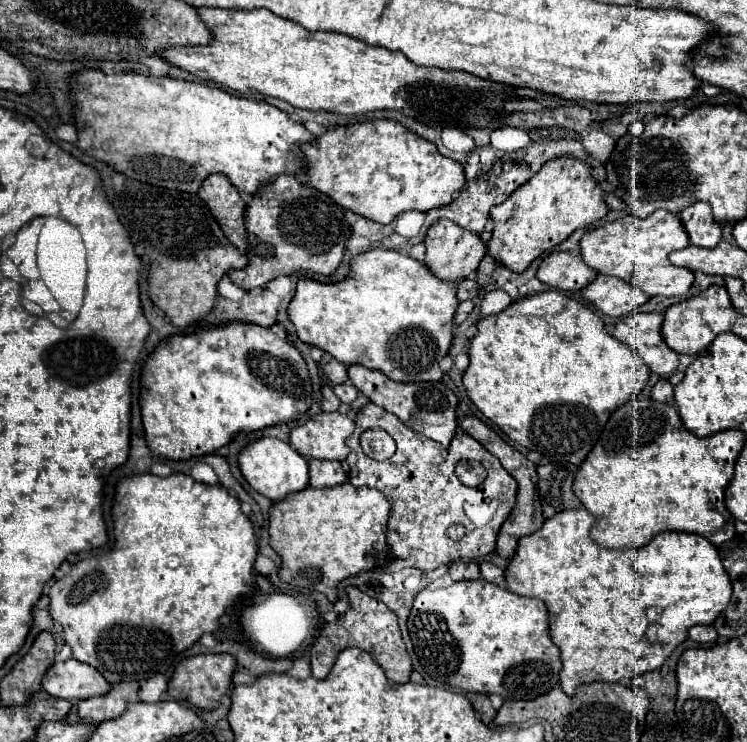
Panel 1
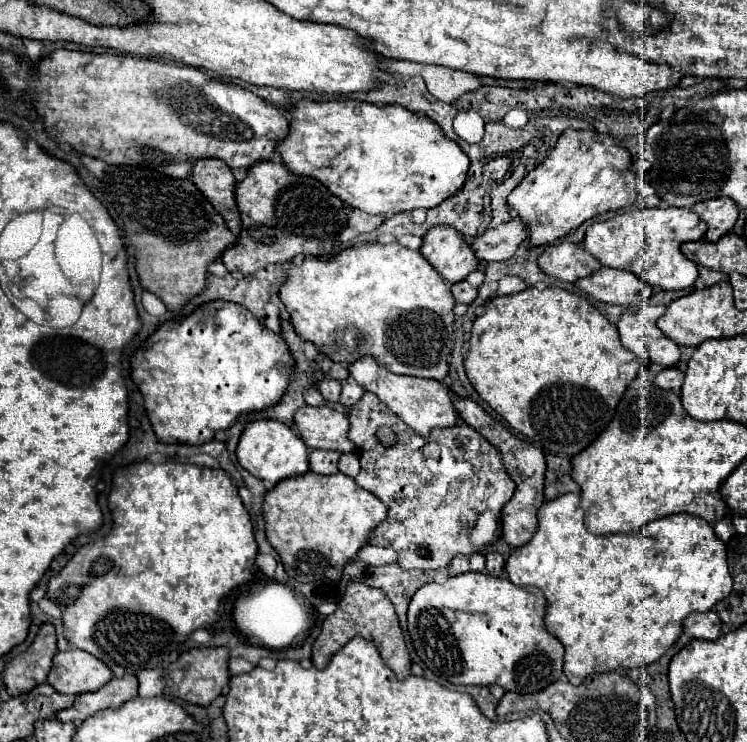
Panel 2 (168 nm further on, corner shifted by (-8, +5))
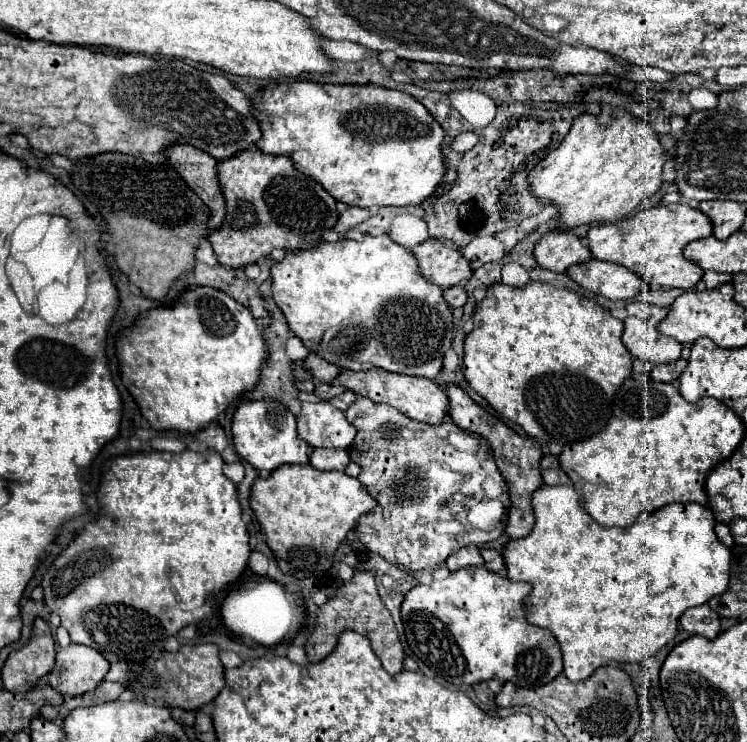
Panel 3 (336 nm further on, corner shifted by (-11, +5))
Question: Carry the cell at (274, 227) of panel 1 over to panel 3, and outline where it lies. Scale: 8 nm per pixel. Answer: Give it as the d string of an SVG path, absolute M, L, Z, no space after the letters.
M249 148L219 160L217 176L227 202L227 216L219 230L209 230L207 240L223 266L243 268L273 250L293 252L313 246L339 218L335 198L313 178L297 172L287 156L267 156L257 148Z

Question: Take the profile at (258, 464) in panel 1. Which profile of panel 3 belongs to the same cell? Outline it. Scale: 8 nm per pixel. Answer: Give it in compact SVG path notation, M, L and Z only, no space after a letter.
M261 398L241 402L233 414L231 432L237 454L247 460L261 476L267 476L283 464L309 464L309 446L297 436L295 416L279 400Z

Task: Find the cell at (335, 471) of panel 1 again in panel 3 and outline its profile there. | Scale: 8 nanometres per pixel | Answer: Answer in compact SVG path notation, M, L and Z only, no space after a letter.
M317 448L309 456L309 464L319 470L343 472L349 464L349 454L347 454L347 450L337 450L337 448Z

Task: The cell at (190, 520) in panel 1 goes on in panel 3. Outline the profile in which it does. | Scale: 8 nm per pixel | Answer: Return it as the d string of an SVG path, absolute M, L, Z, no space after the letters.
M185 450L181 454L173 452L137 452L129 456L117 456L109 462L109 466L103 472L101 484L99 484L99 518L85 526L73 542L53 560L49 570L43 574L43 592L47 594L47 606L51 612L59 614L61 626L69 632L71 642L75 644L85 644L101 652L109 662L119 662L119 660L143 660L149 652L159 654L163 650L163 640L169 636L175 636L183 626L191 622L199 622L205 618L205 612L201 610L205 598L213 590L221 590L227 584L235 582L243 568L247 566L247 558L251 554L249 548L249 534L247 526L241 520L241 506L237 500L237 488L235 484L225 478L223 474L223 458L215 450L205 450L205 452L193 452Z

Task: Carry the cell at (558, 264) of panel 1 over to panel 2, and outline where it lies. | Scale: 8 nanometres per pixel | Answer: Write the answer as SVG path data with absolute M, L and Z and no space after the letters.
M560 242L548 246L538 258L540 268L562 282L576 282L576 278L584 278L594 274L602 264L592 258L580 244Z

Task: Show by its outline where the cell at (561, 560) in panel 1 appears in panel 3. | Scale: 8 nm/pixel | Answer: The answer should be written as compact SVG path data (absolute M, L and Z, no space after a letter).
M559 484L559 486L541 486L539 490L535 490L533 512L535 512L535 526L533 526L531 534L521 538L521 540L509 540L503 548L507 578L517 580L517 582L529 582L533 586L533 590L529 592L529 596L525 600L527 622L553 632L553 636L557 638L557 642L561 646L561 652L565 652L565 676L573 682L589 678L599 666L605 666L609 662L641 662L649 656L655 656L659 648L663 648L667 642L671 642L675 638L677 628L679 628L679 616L683 614L683 610L687 610L691 606L701 606L701 604L709 602L715 594L723 594L723 590L728 588L731 551L715 536L713 512L701 504L677 504L677 502L667 504L659 510L643 512L641 518L629 528L603 528L603 530L599 530L599 524L595 520L591 520L591 516L581 508L573 486L561 486Z

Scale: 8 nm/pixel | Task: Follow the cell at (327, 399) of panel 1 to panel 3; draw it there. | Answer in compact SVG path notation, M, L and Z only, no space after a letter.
M325 382L315 384L315 396L319 400L331 400L333 396L339 396L341 392L345 392L345 386L341 384L325 384Z

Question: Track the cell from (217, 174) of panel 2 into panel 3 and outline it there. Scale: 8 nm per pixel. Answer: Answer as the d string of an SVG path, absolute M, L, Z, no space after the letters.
M187 144L169 146L165 150L165 156L167 162L185 180L185 184L207 204L211 214L207 226L211 230L217 230L225 218L225 200L215 174L217 160L211 158L211 154Z

